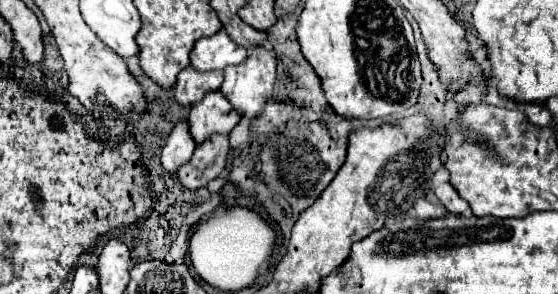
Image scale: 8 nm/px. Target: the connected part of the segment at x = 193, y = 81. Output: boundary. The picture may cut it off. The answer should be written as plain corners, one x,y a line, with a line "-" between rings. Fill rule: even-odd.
188,66
178,74
178,80
174,86
176,100
182,106
196,104
208,92
218,90
222,86
222,80
224,80
222,72
196,72
192,66

